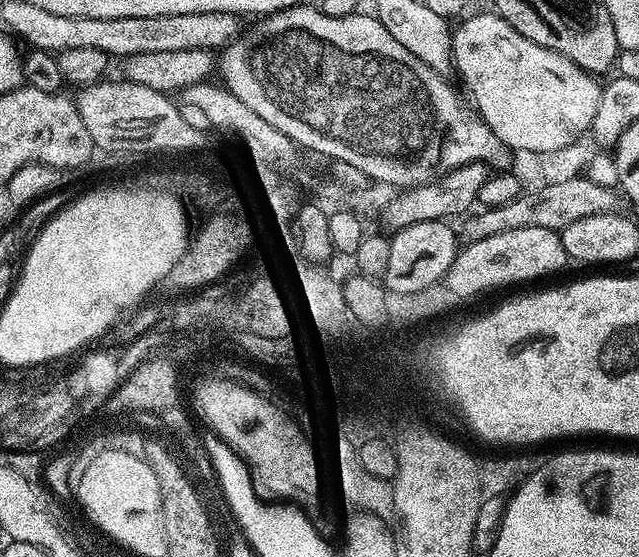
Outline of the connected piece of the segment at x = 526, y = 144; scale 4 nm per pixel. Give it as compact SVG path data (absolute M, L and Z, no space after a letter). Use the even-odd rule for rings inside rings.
M495 11L480 12L477 16L472 16L469 20L461 19L460 25L455 25L452 33L452 58L454 61L455 71L460 71L460 76L464 79L464 84L468 87L467 95L470 97L471 103L474 105L480 117L486 122L486 126L490 126L490 130L496 136L497 141L501 145L505 144L508 150L562 150L563 147L570 147L577 143L579 136L583 132L587 133L594 122L594 114L598 110L598 102L600 101L601 81L591 72L583 72L581 68L574 62L570 62L570 58L566 58L562 54L558 54L554 50L546 50L542 46L538 46L534 42L530 42L530 38L526 38L522 34L518 34L518 30L514 30L514 26L510 26Z

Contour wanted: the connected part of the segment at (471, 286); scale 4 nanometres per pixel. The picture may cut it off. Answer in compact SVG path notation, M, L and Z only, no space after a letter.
M550 229L506 230L485 240L473 240L467 246L469 248L459 249L445 279L456 292L471 293L475 298L487 288L500 288L503 284L520 284L535 276L548 276L552 272L552 264L565 263L566 260L559 235Z

